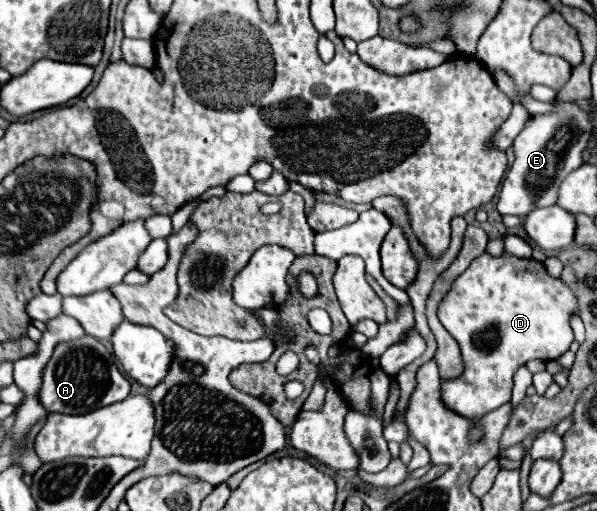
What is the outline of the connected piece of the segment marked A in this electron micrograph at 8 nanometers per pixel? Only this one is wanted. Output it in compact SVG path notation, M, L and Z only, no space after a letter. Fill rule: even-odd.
M94 337L60 343L44 369L40 401L50 413L88 413L112 403L120 403L130 395L130 381L118 371L112 353Z

